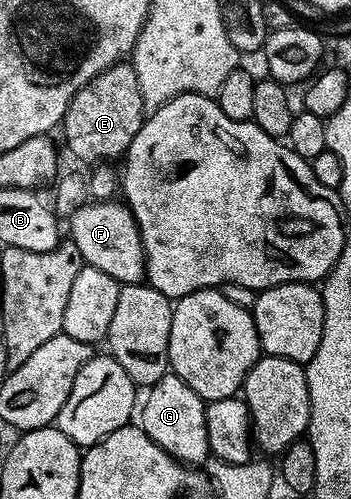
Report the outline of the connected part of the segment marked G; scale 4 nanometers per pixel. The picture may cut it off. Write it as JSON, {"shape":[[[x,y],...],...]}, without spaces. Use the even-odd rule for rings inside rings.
{"shape":[[[167,374],[160,378],[160,382],[149,385],[146,401],[141,401],[140,416],[142,421],[140,427],[143,432],[156,442],[169,456],[187,465],[201,465],[205,456],[211,455],[210,443],[208,442],[208,430],[206,429],[206,405],[207,401],[202,400],[179,376]]]}

